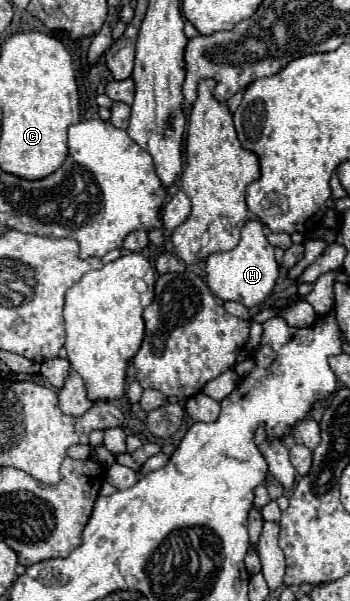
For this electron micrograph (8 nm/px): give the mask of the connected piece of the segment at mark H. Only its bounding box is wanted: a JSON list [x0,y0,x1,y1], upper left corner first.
[207,221,279,307]

